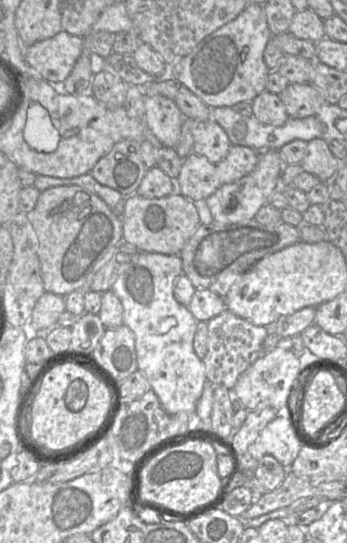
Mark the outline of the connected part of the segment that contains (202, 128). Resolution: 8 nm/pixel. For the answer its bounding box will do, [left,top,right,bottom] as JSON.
[193,121,232,165]

